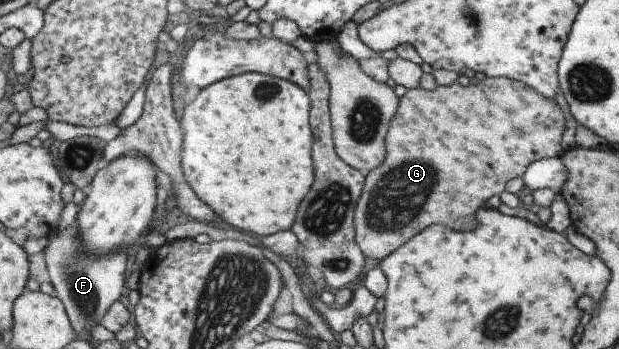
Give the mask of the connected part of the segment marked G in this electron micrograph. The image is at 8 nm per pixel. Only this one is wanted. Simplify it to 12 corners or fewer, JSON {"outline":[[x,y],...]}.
{"outline":[[506,77],[407,89],[356,240],[382,261],[563,154]]}

